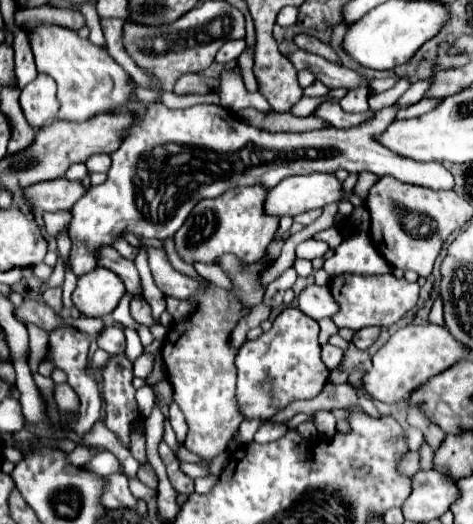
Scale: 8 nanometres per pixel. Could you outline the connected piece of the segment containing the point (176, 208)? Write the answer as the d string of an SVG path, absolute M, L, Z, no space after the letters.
M430 79L417 81L392 105L377 112L375 119L369 123L363 123L361 127L353 127L349 131L329 127L329 129L319 129L319 131L307 131L307 133L269 133L261 131L257 127L251 127L249 123L241 121L237 113L225 109L225 107L215 107L215 105L195 105L187 109L167 109L159 103L143 103L147 106L147 111L143 115L143 121L135 125L127 139L121 143L121 147L111 155L113 165L109 169L109 177L103 185L89 187L87 195L81 197L75 207L71 209L73 221L71 221L71 239L73 239L73 249L71 249L71 267L73 273L79 277L83 273L89 273L91 269L97 267L95 261L95 251L101 245L111 245L115 239L121 237L121 233L131 231L135 235L143 235L145 239L167 239L171 237L187 219L191 209L207 197L217 197L223 191L231 187L243 187L243 185L255 185L261 183L263 187L271 189L275 187L281 179L291 177L291 175L305 175L305 173L335 173L337 169L347 169L349 173L363 173L371 171L375 175L393 175L395 179L411 185L421 185L429 187L433 191L451 191L455 181L450 171L447 171L441 163L415 163L415 159L403 159L395 155L393 151L387 151L381 143L373 141L371 135L384 132L394 121L397 112L409 105L420 101L429 89Z

